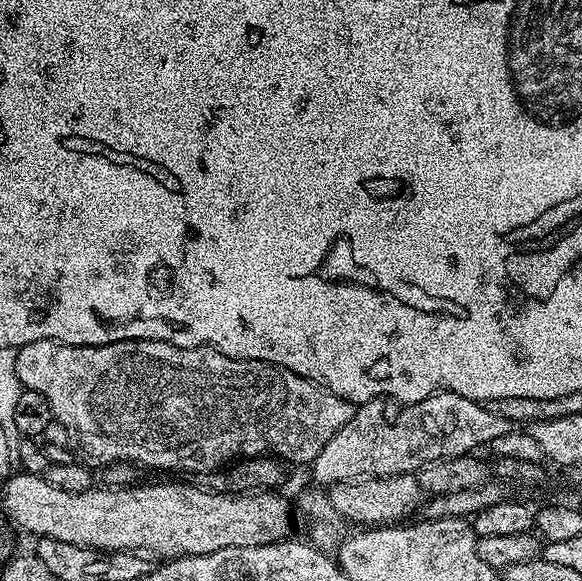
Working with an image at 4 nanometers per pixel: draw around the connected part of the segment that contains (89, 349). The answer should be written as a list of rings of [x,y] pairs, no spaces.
[[[35,341],[29,345],[21,345],[16,350],[16,370],[23,388],[38,391],[46,399],[46,403],[50,403],[53,418],[59,424],[61,421],[76,436],[76,441],[80,444],[81,451],[89,457],[87,458],[89,462],[101,461],[104,465],[112,465],[115,461],[133,461],[134,464],[145,465],[148,469],[177,469],[180,472],[177,474],[180,475],[188,475],[184,473],[207,475],[223,470],[237,459],[265,455],[278,457],[293,466],[294,464],[307,466],[326,447],[326,443],[350,422],[357,411],[357,406],[334,395],[329,389],[324,389],[318,382],[306,379],[289,369],[283,369],[280,365],[271,365],[269,361],[234,359],[207,347],[183,349],[165,341],[119,341],[105,345],[61,345],[59,341]]]

